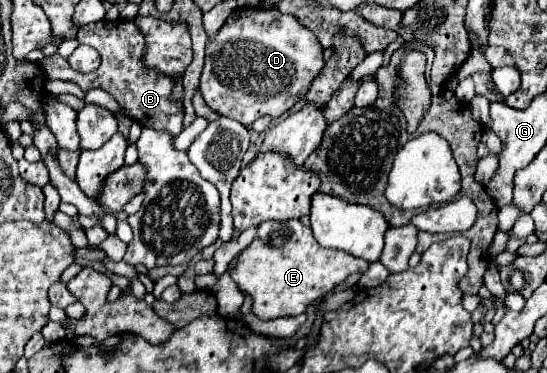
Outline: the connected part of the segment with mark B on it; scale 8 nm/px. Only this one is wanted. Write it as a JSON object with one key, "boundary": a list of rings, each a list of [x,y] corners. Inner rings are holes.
{"boundary":[[[103,19],[99,23],[83,25],[77,33],[77,41],[87,43],[93,49],[97,49],[97,53],[101,55],[101,65],[91,73],[79,73],[79,71],[71,69],[67,59],[63,59],[61,55],[53,55],[53,57],[47,57],[39,63],[45,77],[71,81],[71,83],[79,85],[83,91],[99,87],[99,89],[107,91],[119,103],[121,115],[141,123],[143,127],[151,127],[157,131],[169,131],[173,137],[181,133],[181,129],[183,129],[181,127],[183,103],[171,99],[171,93],[173,93],[173,87],[177,81],[143,63],[145,39],[133,21],[123,21],[123,19],[107,21],[107,19]]]}

